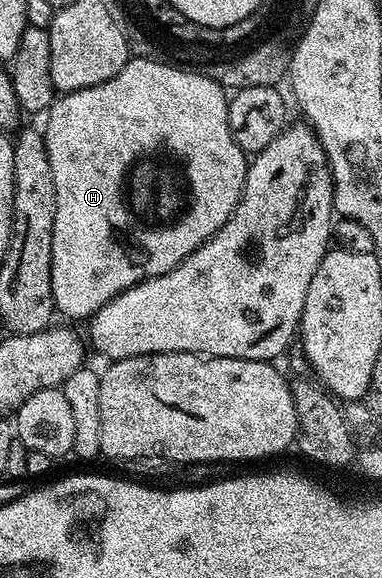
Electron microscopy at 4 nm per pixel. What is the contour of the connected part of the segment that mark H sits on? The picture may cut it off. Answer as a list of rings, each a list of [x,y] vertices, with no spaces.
[[[130,58],[129,62],[107,81],[91,89],[79,89],[54,98],[52,107],[44,116],[45,148],[47,161],[51,161],[51,181],[55,181],[55,229],[53,230],[53,268],[51,289],[53,305],[69,319],[88,320],[103,305],[107,305],[119,293],[144,279],[167,273],[181,264],[195,249],[202,247],[210,235],[215,234],[231,217],[241,200],[245,188],[246,152],[235,141],[229,128],[229,99],[226,88],[215,80],[200,75],[184,66],[172,67],[169,63],[157,63],[156,58]]]

